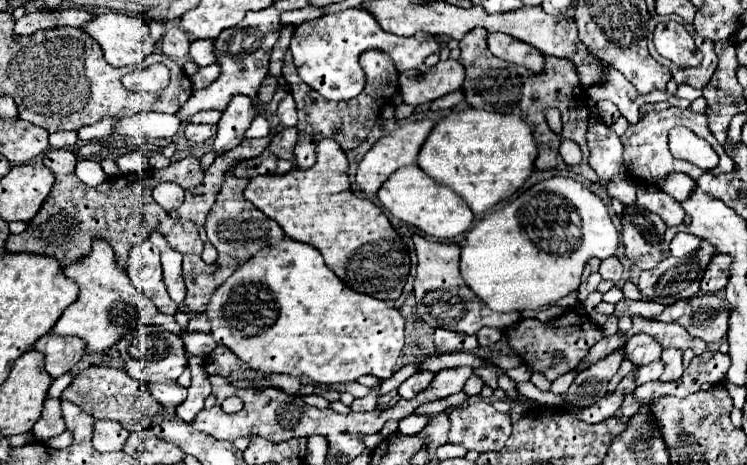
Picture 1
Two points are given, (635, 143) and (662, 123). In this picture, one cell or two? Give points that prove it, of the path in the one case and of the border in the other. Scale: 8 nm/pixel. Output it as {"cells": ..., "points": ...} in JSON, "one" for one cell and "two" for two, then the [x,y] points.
{"cells":"one","points":[[647,132]]}

